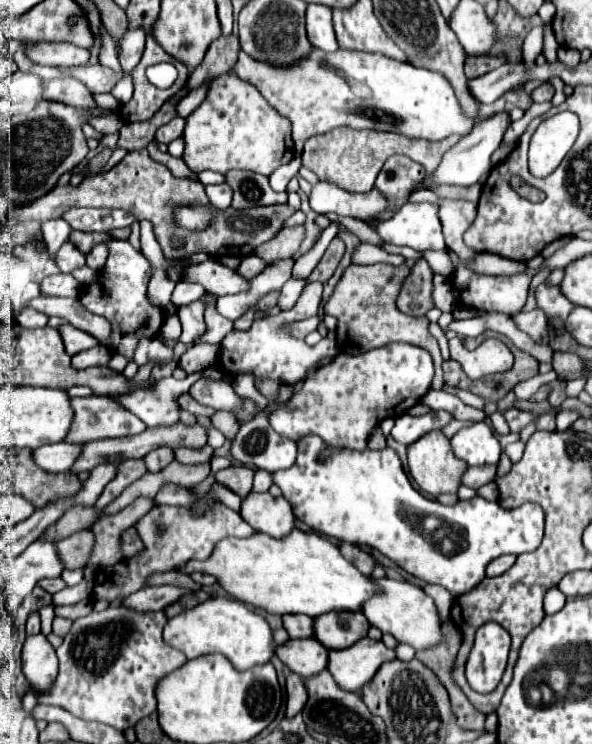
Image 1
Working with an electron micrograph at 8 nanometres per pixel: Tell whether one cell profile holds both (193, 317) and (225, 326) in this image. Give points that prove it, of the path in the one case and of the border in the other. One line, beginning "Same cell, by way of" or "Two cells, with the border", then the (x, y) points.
Two cells, with the border (192, 345), (192, 343), (196, 341), (196, 339), (199, 339), (206, 332), (204, 312), (206, 309), (207, 300), (203, 297)

